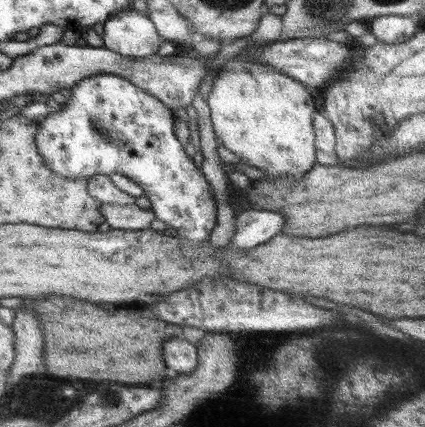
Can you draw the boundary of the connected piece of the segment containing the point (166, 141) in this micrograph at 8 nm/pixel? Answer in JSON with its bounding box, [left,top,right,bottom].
[36,73,217,245]

